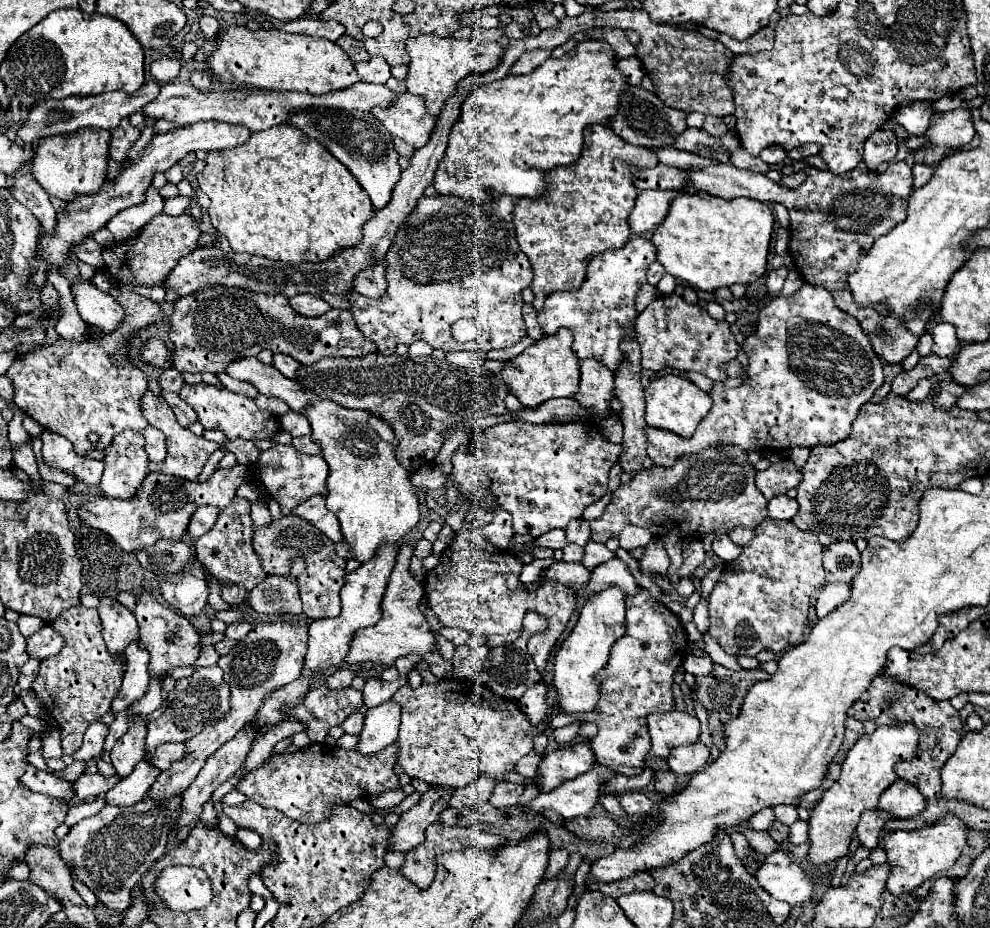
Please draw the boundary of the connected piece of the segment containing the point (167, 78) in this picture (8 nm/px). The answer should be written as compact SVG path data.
M168 58L158 59L151 63L150 73L156 82L168 83L179 75L180 60Z

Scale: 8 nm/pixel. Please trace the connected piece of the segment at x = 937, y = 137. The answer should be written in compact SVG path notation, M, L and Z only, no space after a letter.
M956 108L948 114L934 114L932 126L928 128L930 144L912 152L914 162L924 162L928 166L938 164L948 150L964 146L974 138L974 126L970 120L970 110Z

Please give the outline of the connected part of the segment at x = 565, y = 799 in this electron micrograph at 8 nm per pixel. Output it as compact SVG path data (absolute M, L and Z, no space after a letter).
M594 764L594 768L586 774L582 774L580 778L564 782L562 786L558 786L552 792L540 792L532 800L530 808L526 808L526 810L540 814L544 808L548 808L548 810L556 810L566 820L572 820L578 816L588 816L592 806L598 802L600 786L610 782L612 774L614 772L610 768Z

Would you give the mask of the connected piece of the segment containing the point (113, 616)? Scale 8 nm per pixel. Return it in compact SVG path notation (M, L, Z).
M102 598L98 614L102 620L102 638L108 646L108 652L116 658L124 658L126 646L140 638L134 614L114 598Z

